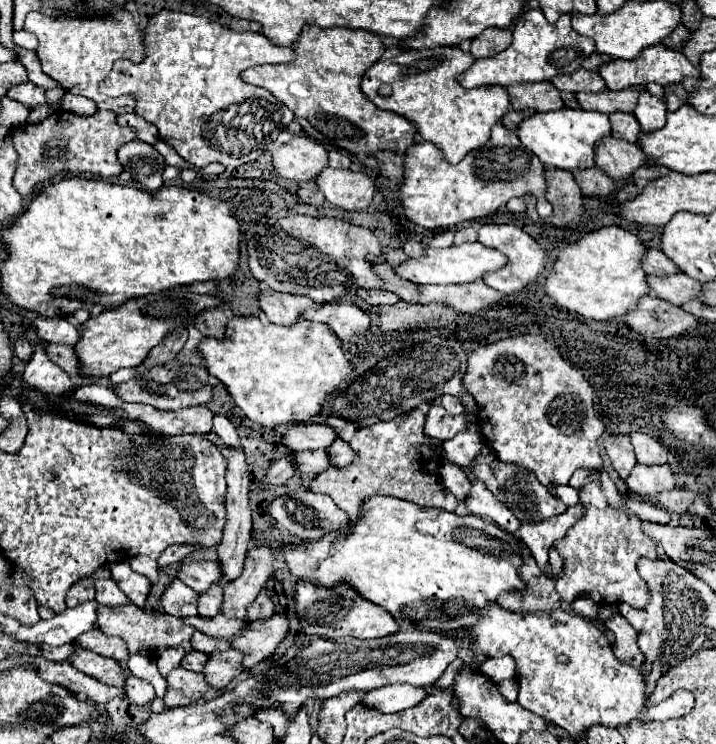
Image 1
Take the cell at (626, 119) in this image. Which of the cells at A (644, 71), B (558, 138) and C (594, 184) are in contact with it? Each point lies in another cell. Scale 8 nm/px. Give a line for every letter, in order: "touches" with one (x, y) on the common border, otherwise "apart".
A: apart
B: touches (610, 124)
C: apart

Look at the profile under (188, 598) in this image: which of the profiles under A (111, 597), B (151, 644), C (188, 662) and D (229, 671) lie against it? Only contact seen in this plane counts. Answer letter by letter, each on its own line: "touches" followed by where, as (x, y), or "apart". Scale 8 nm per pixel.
A: apart
B: touches (171, 614)
C: apart
D: apart

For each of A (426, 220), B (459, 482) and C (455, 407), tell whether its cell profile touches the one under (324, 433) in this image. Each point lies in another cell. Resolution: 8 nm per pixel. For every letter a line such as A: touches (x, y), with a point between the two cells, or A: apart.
A: apart
B: apart
C: apart

